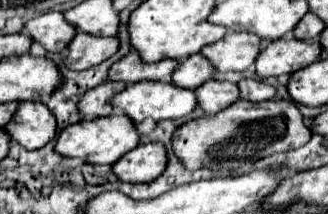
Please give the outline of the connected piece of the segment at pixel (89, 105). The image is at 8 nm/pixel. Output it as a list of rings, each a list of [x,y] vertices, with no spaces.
[[[104,81],[98,87],[88,89],[82,99],[78,101],[78,111],[86,119],[96,119],[96,117],[106,117],[112,113],[112,107],[108,107],[108,99],[116,93],[120,93],[126,87],[126,83],[120,81]]]

